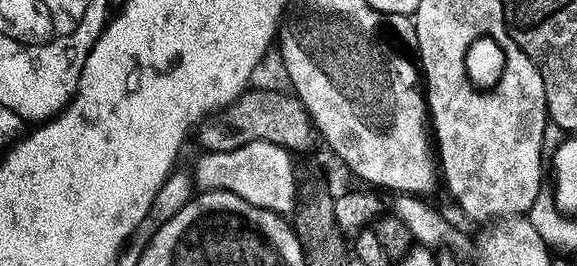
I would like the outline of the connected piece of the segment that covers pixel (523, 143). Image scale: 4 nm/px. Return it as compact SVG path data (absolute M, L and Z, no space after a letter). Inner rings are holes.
M503 16L486 18L483 30L474 34L474 40L478 42L484 40L484 34L496 36L493 42L498 44L498 54L508 54L508 72L500 72L490 84L480 84L470 74L470 42L450 42L450 38L416 42L416 52L422 57L420 70L424 75L424 97L432 119L432 134L436 139L436 154L440 159L444 186L446 182L455 204L472 221L486 222L485 224L525 215L530 212L526 210L533 208L534 201L542 190L542 145L546 142L546 126L548 127L548 83L535 59L518 45L509 29L506 31L506 22L507 19Z

